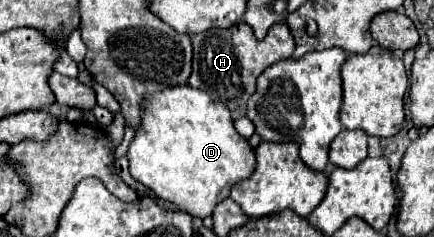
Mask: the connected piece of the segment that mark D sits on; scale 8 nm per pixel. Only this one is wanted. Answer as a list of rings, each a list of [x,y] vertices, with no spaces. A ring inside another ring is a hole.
[[[189,84],[175,86],[171,90],[165,88],[163,92],[153,92],[143,98],[141,124],[135,130],[135,136],[129,144],[127,158],[129,158],[129,172],[135,180],[151,188],[163,200],[169,200],[181,208],[185,206],[189,214],[199,218],[211,216],[213,208],[229,196],[227,184],[231,190],[233,184],[245,180],[255,170],[253,148],[247,144],[243,136],[237,134],[227,106],[213,102],[205,92],[199,92]]]

